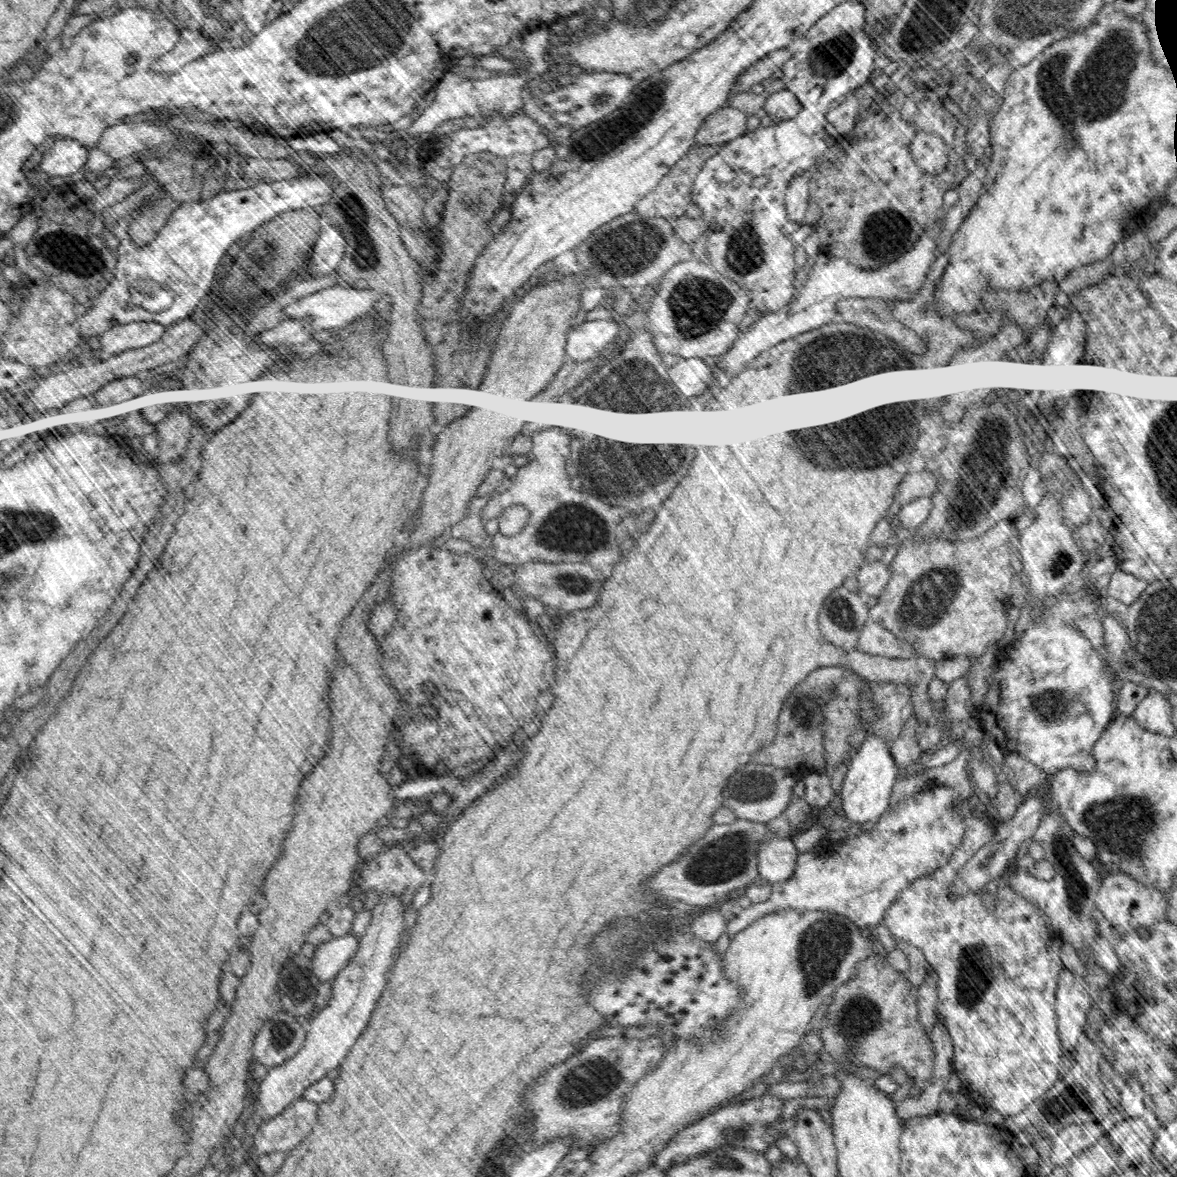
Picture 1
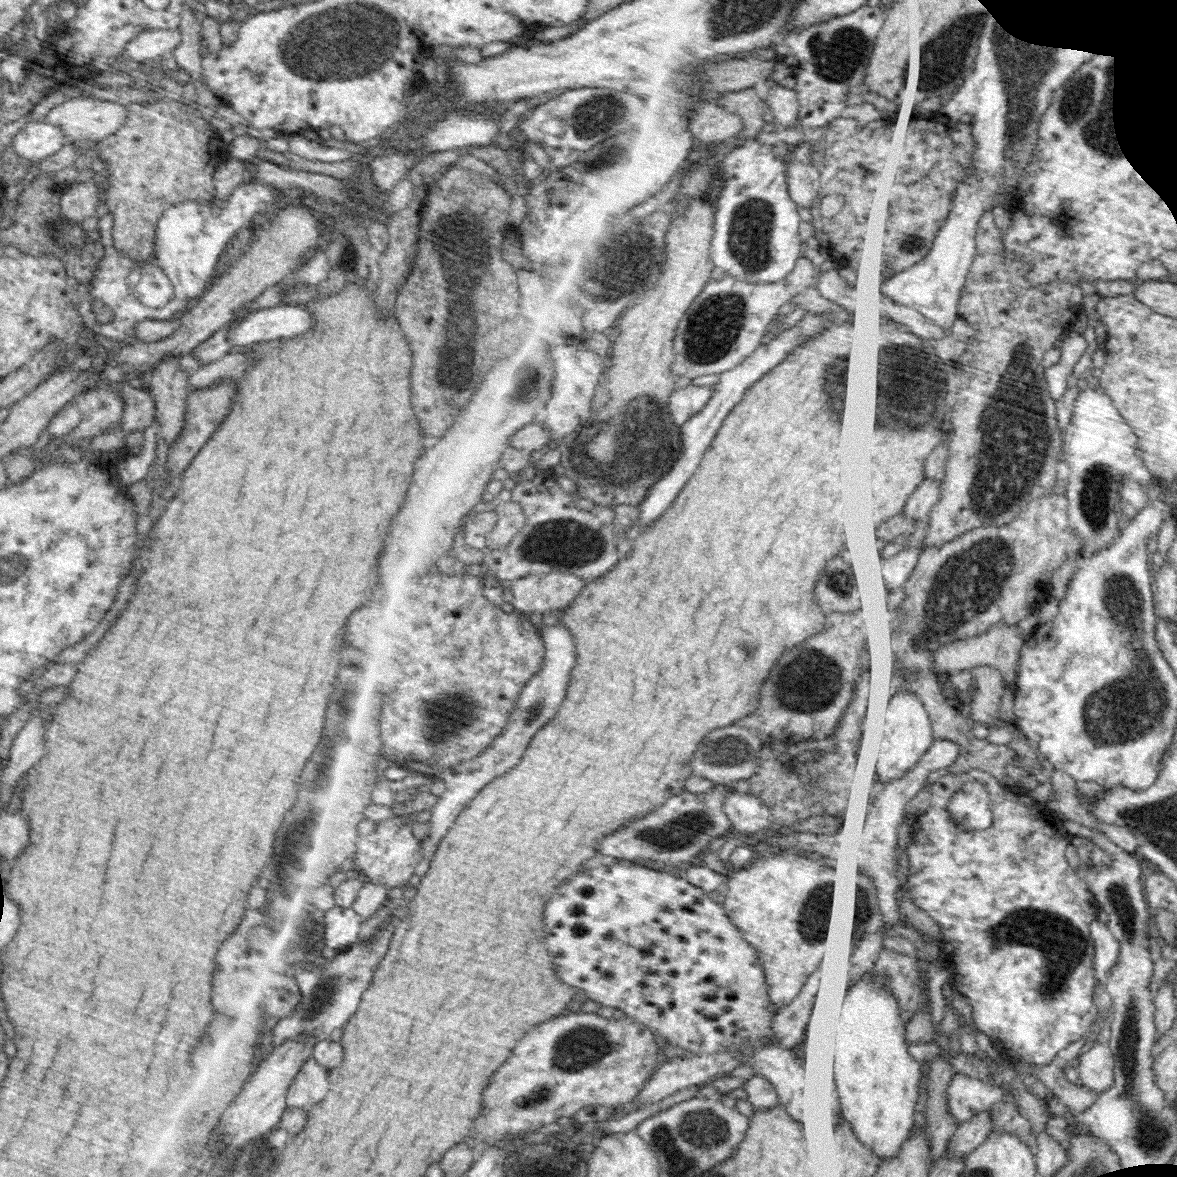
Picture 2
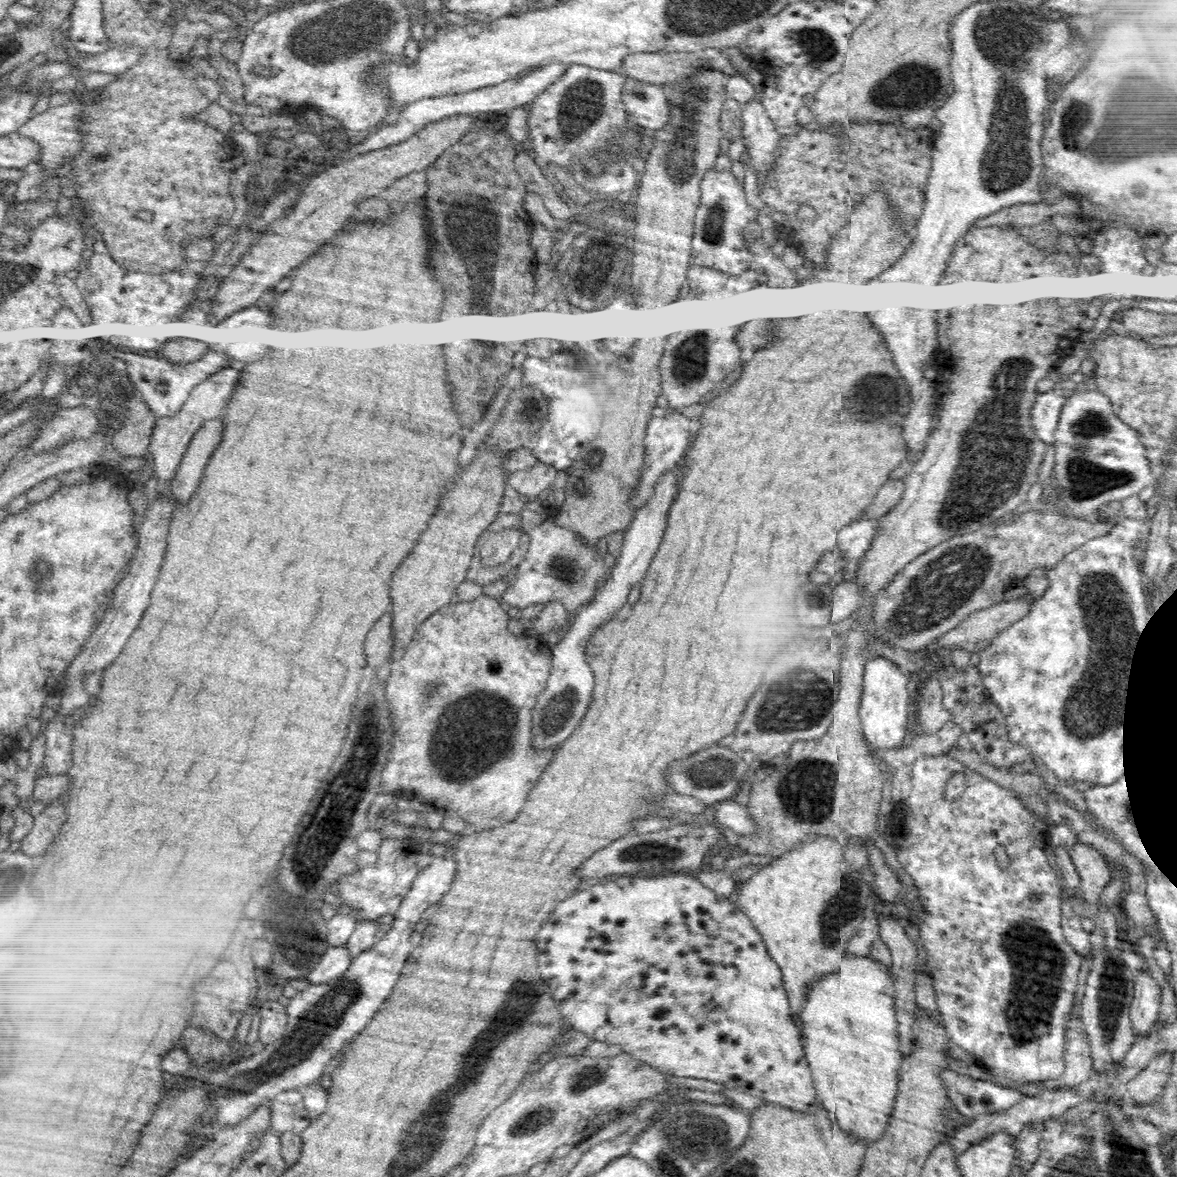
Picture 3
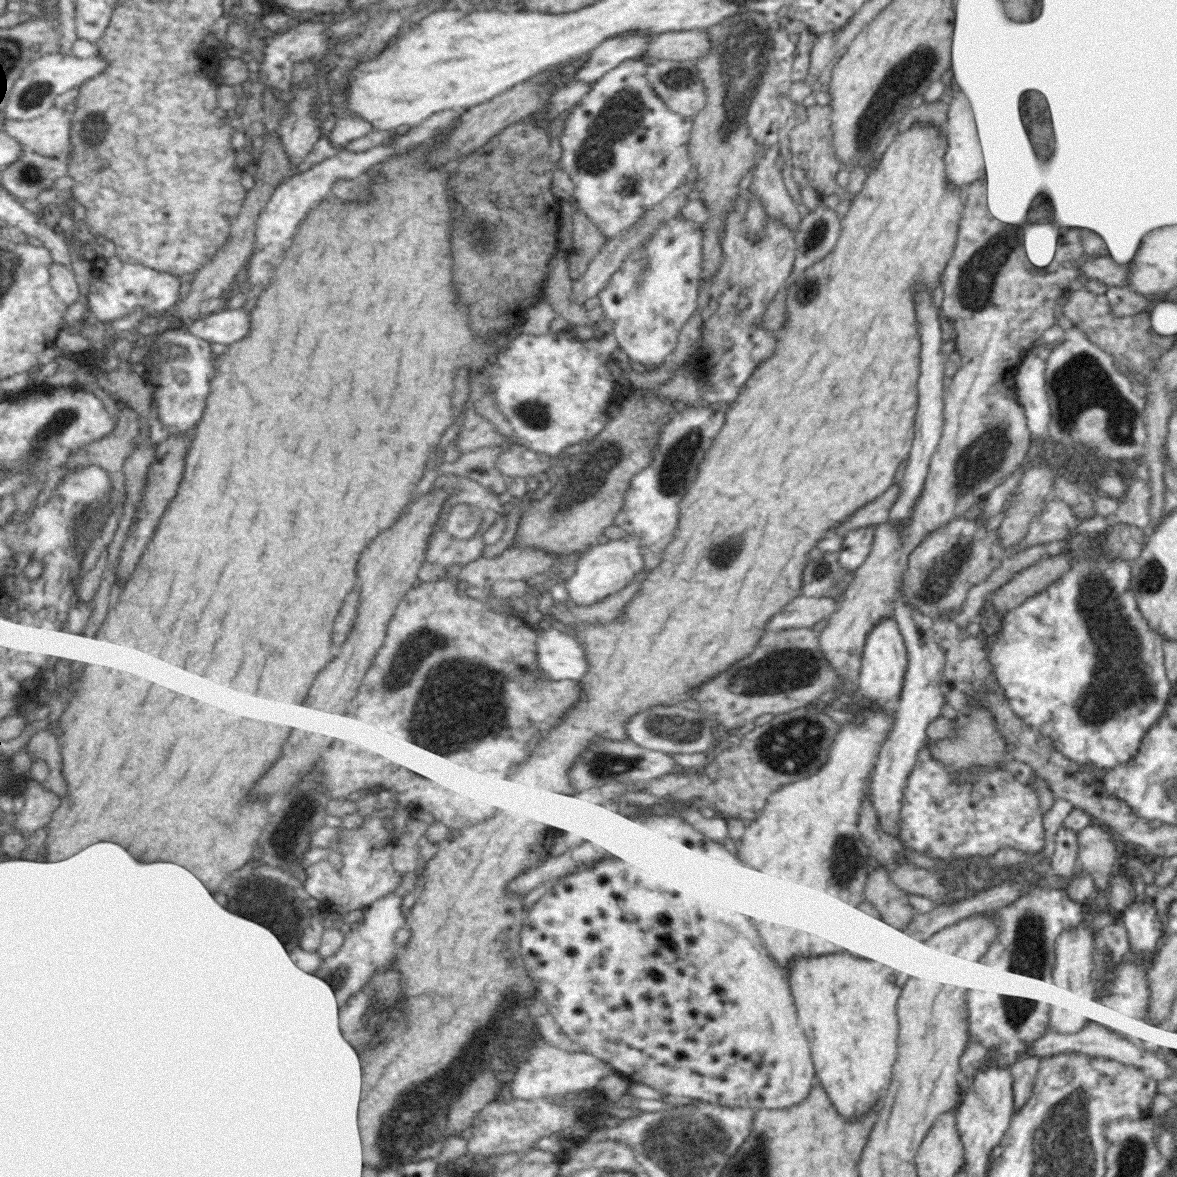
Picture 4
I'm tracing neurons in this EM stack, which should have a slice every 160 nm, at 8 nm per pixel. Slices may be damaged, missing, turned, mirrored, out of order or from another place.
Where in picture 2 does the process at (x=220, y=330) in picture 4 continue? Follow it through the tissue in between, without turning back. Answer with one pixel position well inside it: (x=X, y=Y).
(x=284, y=322)

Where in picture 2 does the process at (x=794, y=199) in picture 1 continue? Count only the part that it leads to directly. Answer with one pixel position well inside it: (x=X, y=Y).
(x=804, y=180)

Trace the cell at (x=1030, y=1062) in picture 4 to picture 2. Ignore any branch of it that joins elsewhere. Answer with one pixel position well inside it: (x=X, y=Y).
(x=1052, y=1157)

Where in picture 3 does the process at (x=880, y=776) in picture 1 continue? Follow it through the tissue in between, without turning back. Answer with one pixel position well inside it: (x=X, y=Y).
(x=884, y=711)

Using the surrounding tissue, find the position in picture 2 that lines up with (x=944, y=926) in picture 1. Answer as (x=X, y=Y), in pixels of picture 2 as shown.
(x=973, y=902)

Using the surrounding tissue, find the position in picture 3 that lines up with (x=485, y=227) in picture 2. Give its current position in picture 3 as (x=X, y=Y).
(x=493, y=210)

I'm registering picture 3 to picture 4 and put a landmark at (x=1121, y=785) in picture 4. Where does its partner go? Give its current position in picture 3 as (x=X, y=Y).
(x=1119, y=801)

